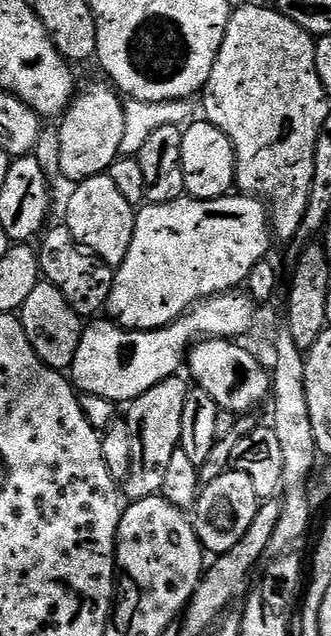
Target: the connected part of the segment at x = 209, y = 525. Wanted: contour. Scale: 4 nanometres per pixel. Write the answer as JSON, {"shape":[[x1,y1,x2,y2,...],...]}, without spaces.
{"shape":[[230,471,219,475,219,479,204,482,197,494,195,512,192,514,193,530,201,541,201,548,206,554,216,555,231,551,243,535,247,535,247,527,255,520,259,498,255,495,255,486,247,475]]}

